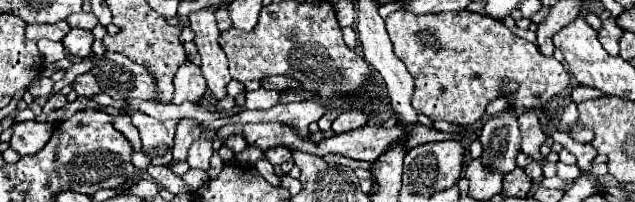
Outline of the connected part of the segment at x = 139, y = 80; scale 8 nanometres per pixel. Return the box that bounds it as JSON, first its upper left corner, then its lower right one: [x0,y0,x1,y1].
[90,52,154,100]

